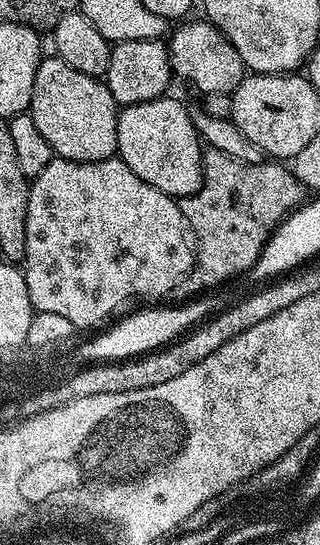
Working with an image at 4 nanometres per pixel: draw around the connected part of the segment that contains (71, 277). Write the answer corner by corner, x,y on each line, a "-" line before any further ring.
54,158
43,170
43,174
32,177
29,185
29,201
27,202
27,246
25,247
25,259
23,271
27,282
27,294
31,298
31,306
34,312
46,312
47,314
60,314
67,318
67,322
73,324
74,329
93,328
97,330
106,323
112,312
117,312
128,300
145,300
141,302
153,302
156,296
169,296
187,278
187,274
193,268
195,259
195,237
189,227
189,220
181,213
181,205
174,197
166,192
155,190
143,178
139,178
119,158
107,160
62,160

